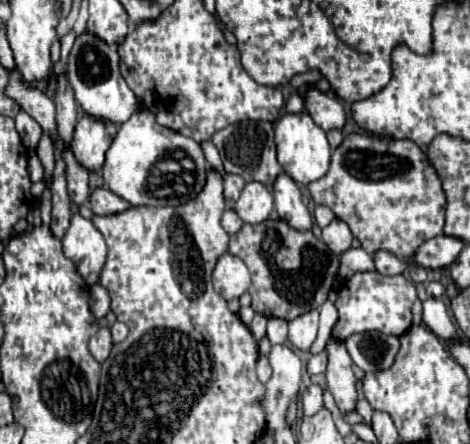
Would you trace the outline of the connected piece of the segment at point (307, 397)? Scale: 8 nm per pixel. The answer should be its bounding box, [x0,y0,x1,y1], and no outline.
[301,384,323,416]

